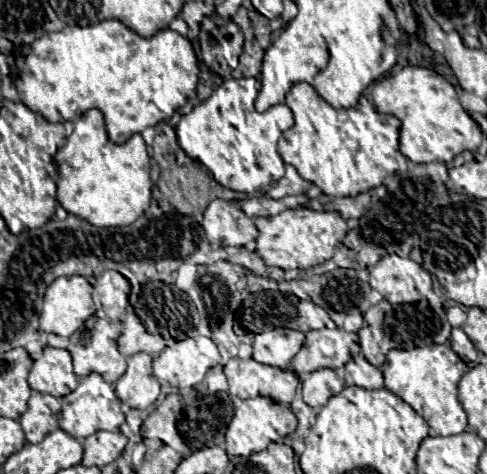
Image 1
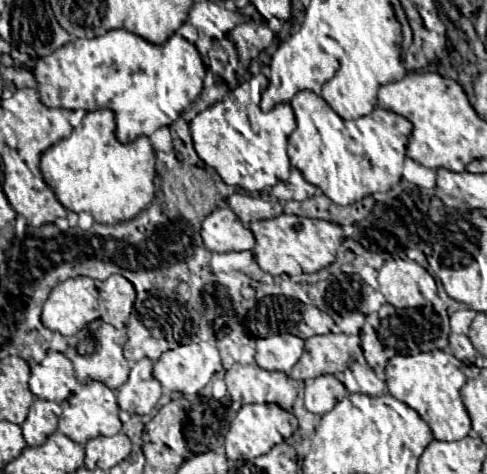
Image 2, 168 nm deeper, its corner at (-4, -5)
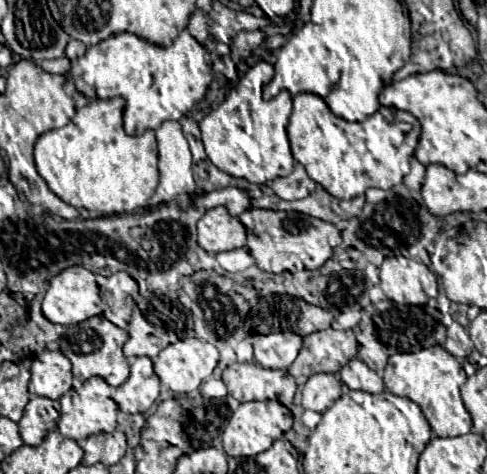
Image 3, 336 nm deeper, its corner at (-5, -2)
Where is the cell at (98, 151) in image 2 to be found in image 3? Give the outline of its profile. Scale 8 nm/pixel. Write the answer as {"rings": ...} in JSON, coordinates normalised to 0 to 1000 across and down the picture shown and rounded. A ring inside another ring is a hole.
{"rings":[[[236,203],[220,211],[191,211],[158,232],[150,253],[113,274],[88,278],[72,300],[72,346],[80,371],[97,384],[97,392],[138,430],[154,439],[175,439],[183,447],[269,447],[281,439],[306,435],[310,414],[326,388],[326,359],[322,359],[322,300],[318,278],[302,274],[290,287],[261,287],[253,274],[253,224],[257,211]]]}

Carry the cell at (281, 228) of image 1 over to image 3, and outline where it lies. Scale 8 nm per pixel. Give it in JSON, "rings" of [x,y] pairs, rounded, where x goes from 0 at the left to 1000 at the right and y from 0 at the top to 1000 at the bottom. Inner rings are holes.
{"rings":[[[515,439],[515,443],[503,443],[491,456],[491,464],[507,485],[507,523],[515,540],[528,549],[528,561],[536,570],[552,570],[544,557],[569,532],[606,536],[618,544],[630,570],[651,570],[680,544],[684,523],[700,515],[700,489],[684,473],[618,447],[569,447],[569,443]]]}

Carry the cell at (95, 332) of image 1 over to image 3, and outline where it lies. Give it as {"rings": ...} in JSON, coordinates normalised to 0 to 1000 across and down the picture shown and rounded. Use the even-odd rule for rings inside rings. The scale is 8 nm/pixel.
{"rings":[[[216,667],[179,671],[154,688],[142,688],[133,705],[121,713],[125,743],[146,759],[150,768],[150,793],[162,802],[179,802],[187,793],[211,797],[228,814],[244,814],[265,797],[265,768],[253,751],[253,726],[265,713],[261,696],[236,688]]]}

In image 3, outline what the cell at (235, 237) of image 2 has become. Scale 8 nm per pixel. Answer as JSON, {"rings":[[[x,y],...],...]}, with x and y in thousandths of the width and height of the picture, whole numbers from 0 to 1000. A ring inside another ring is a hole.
{"rings":[[[458,435],[433,439],[417,451],[417,460],[405,468],[405,498],[409,519],[429,536],[499,523],[507,502],[503,477]]]}

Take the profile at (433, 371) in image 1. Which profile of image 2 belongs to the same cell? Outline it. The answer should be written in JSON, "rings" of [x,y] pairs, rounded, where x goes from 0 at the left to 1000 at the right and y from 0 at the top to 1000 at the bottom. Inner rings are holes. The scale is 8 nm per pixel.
{"rings":[[[903,736],[858,749],[817,749],[793,770],[793,812],[801,833],[846,859],[887,905],[899,930],[940,930],[965,914],[965,880],[945,838],[945,816],[957,808],[953,768]]]}

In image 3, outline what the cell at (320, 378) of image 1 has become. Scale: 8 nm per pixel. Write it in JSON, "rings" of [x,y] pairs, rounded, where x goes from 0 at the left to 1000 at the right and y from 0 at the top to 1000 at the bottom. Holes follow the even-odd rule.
{"rings":[[[643,789],[622,814],[622,861],[667,869],[704,827],[700,806],[688,789]]]}

